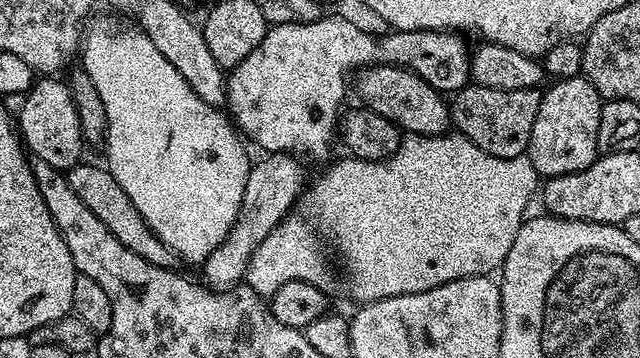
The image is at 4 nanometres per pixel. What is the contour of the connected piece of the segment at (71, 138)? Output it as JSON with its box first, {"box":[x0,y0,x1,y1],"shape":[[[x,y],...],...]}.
{"box":[19,78,83,170],"shape":[[[41,78],[24,93],[19,112],[19,135],[24,147],[36,159],[47,162],[52,168],[68,170],[82,163],[83,141],[80,132],[79,114],[70,92],[70,85],[61,78]]]}

